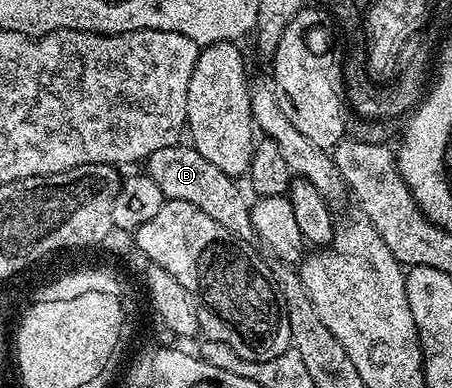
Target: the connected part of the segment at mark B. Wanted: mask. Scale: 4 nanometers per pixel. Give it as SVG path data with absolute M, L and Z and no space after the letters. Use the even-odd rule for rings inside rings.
M189 143L169 145L160 151L152 151L144 162L145 176L151 177L163 196L172 201L183 201L208 215L208 219L216 219L220 227L232 231L238 237L249 238L252 233L252 219L250 218L251 202L246 201L242 189L235 178L224 175L216 163L208 163L200 151L196 151Z

